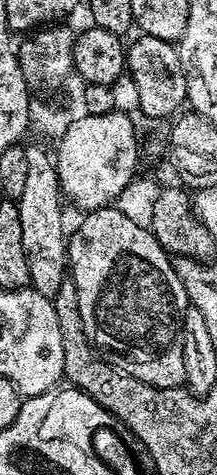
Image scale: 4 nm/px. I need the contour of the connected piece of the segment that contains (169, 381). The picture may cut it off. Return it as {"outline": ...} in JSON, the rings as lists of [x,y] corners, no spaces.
{"outline":[[[109,205],[100,207],[96,211],[87,212],[83,216],[84,220],[76,227],[76,232],[67,236],[67,274],[74,281],[74,285],[78,289],[78,313],[82,313],[82,325],[84,332],[88,335],[88,342],[100,352],[104,362],[111,363],[117,371],[124,375],[134,377],[138,381],[142,381],[146,385],[154,385],[155,387],[178,387],[184,383],[186,377],[186,361],[182,361],[182,345],[184,340],[182,332],[184,330],[184,314],[188,312],[190,306],[188,302],[188,294],[182,285],[182,281],[178,277],[178,273],[172,267],[172,259],[170,258],[164,246],[160,244],[155,235],[147,226],[144,227],[140,223],[135,223],[130,216],[124,211],[119,211],[119,206]]]}

